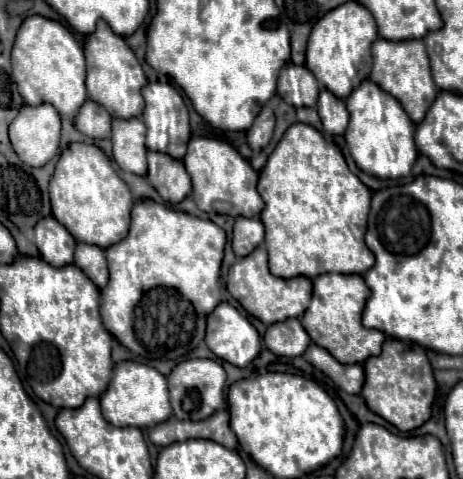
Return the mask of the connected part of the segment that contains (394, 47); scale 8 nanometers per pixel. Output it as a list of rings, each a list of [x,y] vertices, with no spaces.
[[[378,38],[372,46],[372,56],[374,56],[374,64],[372,64],[370,80],[374,84],[382,86],[382,90],[386,90],[388,94],[394,94],[394,98],[398,98],[398,102],[402,102],[402,108],[406,110],[410,120],[418,124],[424,118],[428,106],[436,98],[436,84],[432,80],[424,42],[422,40],[390,42],[390,40]]]

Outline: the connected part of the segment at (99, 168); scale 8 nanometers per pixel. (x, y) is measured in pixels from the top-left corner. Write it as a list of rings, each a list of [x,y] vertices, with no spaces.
[[[70,144],[62,150],[50,180],[52,216],[78,238],[78,242],[108,248],[126,236],[134,198],[126,182],[112,168],[108,156],[94,144]]]

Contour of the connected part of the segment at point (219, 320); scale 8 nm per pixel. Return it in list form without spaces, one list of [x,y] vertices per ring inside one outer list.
[[[220,302],[208,316],[206,346],[238,368],[246,368],[262,350],[256,328],[228,302]]]

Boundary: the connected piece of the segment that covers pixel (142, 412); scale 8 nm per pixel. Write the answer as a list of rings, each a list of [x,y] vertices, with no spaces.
[[[120,362],[114,368],[114,376],[106,392],[100,396],[102,416],[114,426],[134,426],[134,428],[150,428],[158,422],[166,422],[172,416],[170,400],[168,400],[168,384],[166,378],[152,366],[138,362]]]

